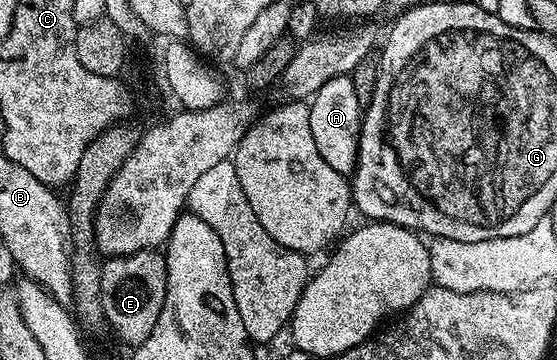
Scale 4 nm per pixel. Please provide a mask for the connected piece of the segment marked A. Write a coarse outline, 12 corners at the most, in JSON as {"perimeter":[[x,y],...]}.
{"perimeter":[[331,78],[309,104],[311,138],[331,170],[352,173],[363,96]]}

